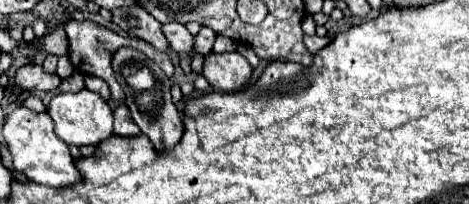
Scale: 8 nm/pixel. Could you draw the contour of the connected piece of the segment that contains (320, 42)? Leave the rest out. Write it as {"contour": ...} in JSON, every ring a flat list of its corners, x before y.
{"contour":[[313,35,313,37,303,37,303,41,305,41,305,47,307,47,307,51,309,53,317,53,319,49,323,49,331,39,329,37,317,37,317,35]]}

